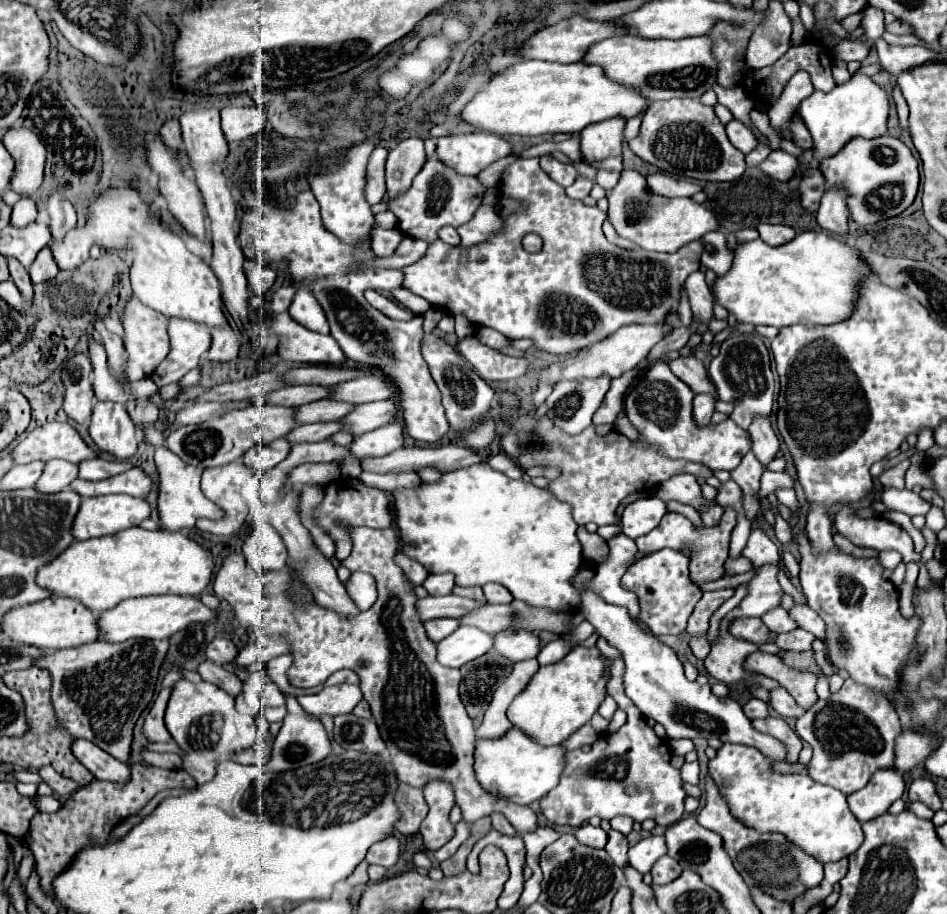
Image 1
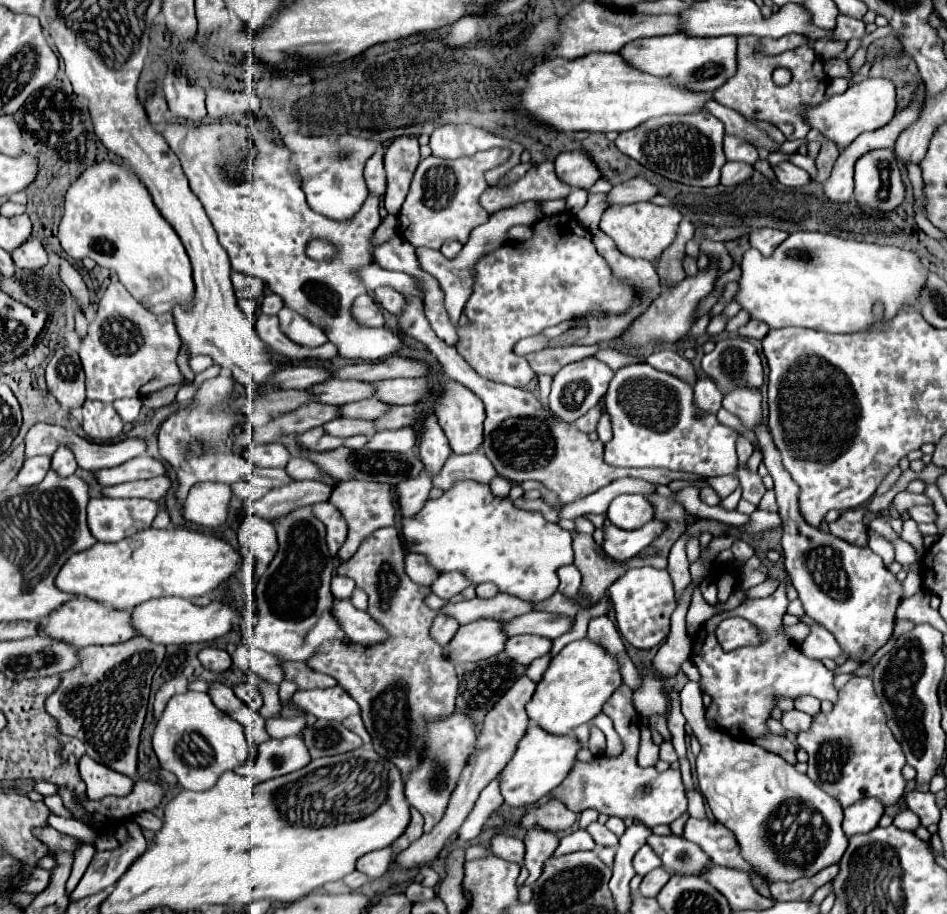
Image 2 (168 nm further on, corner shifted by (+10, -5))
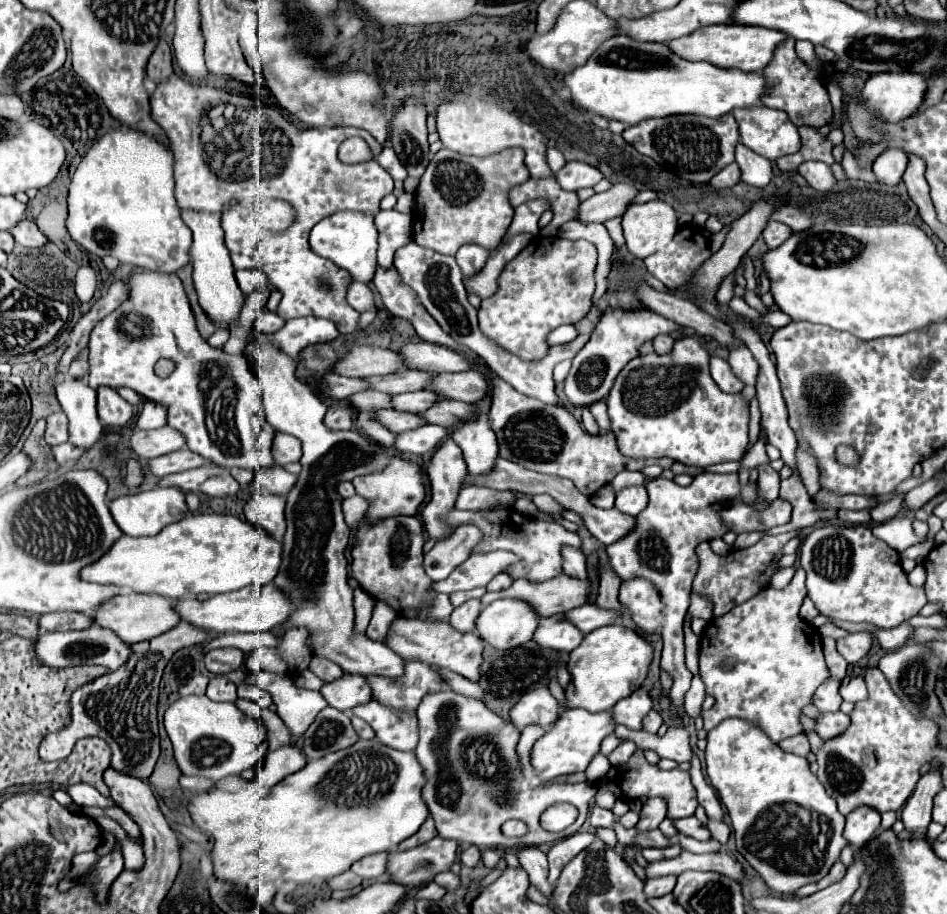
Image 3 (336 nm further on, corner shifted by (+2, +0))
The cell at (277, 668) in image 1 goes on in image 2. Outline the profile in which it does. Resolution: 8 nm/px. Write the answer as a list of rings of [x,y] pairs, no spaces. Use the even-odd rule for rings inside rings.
[[[285,661],[281,667],[285,673],[285,679],[293,681],[299,689],[319,689],[319,687],[337,685],[333,677],[317,673],[317,671],[309,671],[309,667],[305,667],[305,663],[299,663],[299,661]]]

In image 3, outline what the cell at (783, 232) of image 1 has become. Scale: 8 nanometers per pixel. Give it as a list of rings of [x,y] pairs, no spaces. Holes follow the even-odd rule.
[[[771,220],[771,222],[767,224],[767,228],[763,230],[763,238],[765,238],[765,244],[767,244],[769,248],[781,246],[789,236],[791,236],[791,228],[789,228],[787,224],[775,222],[775,220]]]

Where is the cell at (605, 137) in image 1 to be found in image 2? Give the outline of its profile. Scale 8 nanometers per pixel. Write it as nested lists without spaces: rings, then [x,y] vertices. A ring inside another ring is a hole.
[[[583,149],[559,153],[555,159],[555,173],[567,185],[579,189],[589,189],[601,177],[599,167],[591,159],[591,155]]]

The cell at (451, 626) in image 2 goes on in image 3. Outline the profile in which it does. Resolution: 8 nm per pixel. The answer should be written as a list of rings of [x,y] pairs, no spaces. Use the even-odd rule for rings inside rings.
[[[467,600],[465,604],[461,604],[459,608],[453,610],[449,622],[451,622],[451,626],[455,626],[459,630],[473,632],[475,630],[475,620],[481,614],[481,610],[483,610],[481,600]]]

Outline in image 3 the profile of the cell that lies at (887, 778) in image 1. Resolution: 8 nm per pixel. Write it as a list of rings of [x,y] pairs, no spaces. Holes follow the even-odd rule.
[[[861,806],[859,810],[853,810],[847,816],[847,824],[845,824],[843,836],[855,850],[859,850],[859,846],[863,848],[865,842],[871,840],[871,836],[879,828],[879,824],[881,824],[881,814],[877,810]]]

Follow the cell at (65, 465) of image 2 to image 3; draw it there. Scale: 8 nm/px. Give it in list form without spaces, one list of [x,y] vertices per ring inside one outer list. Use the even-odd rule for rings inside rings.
[[[65,378],[57,384],[57,398],[69,418],[71,442],[81,448],[91,448],[101,438],[101,422],[97,416],[97,392],[87,384],[87,378]]]

